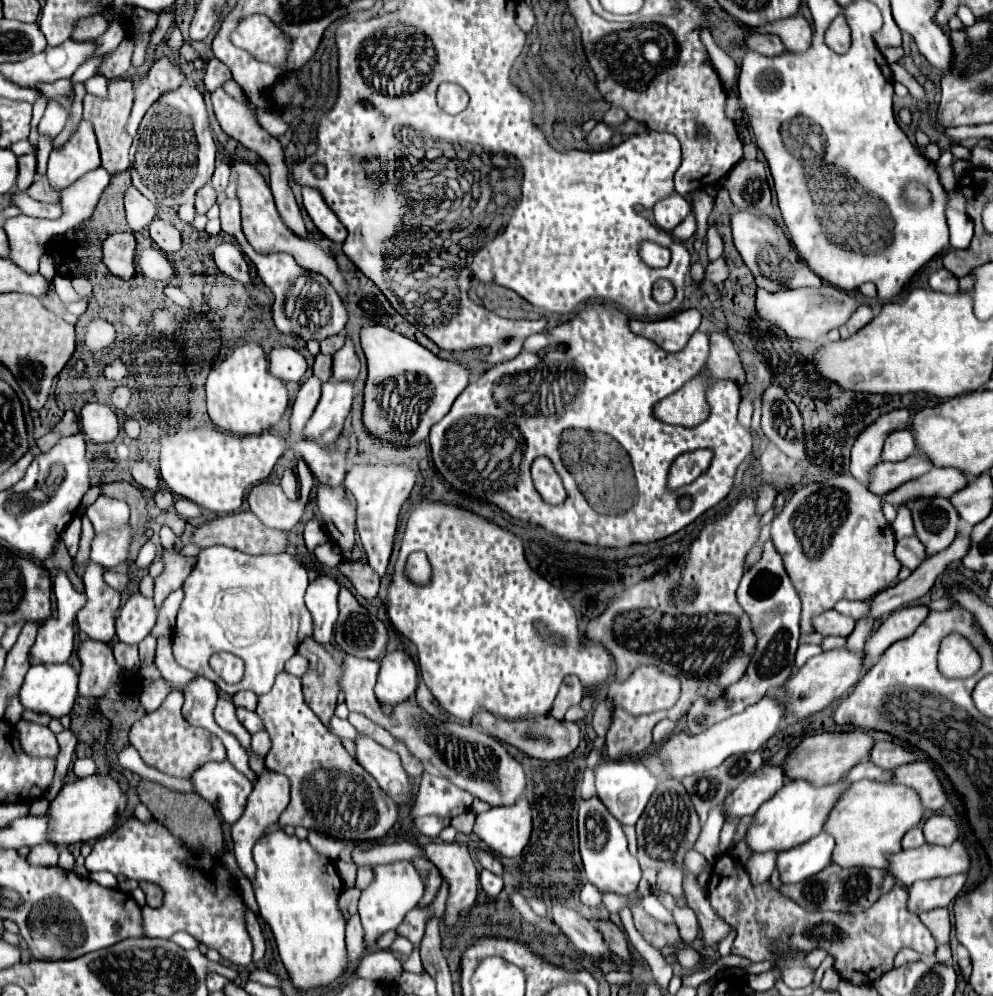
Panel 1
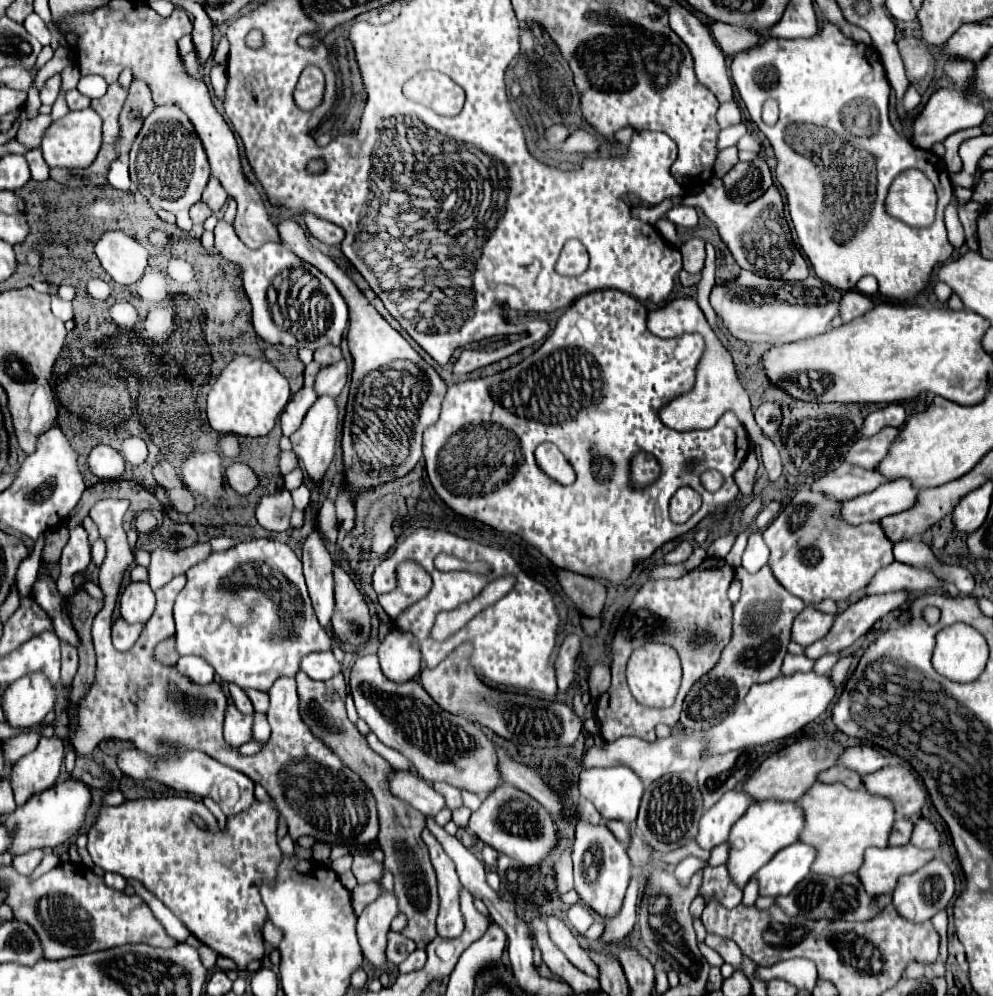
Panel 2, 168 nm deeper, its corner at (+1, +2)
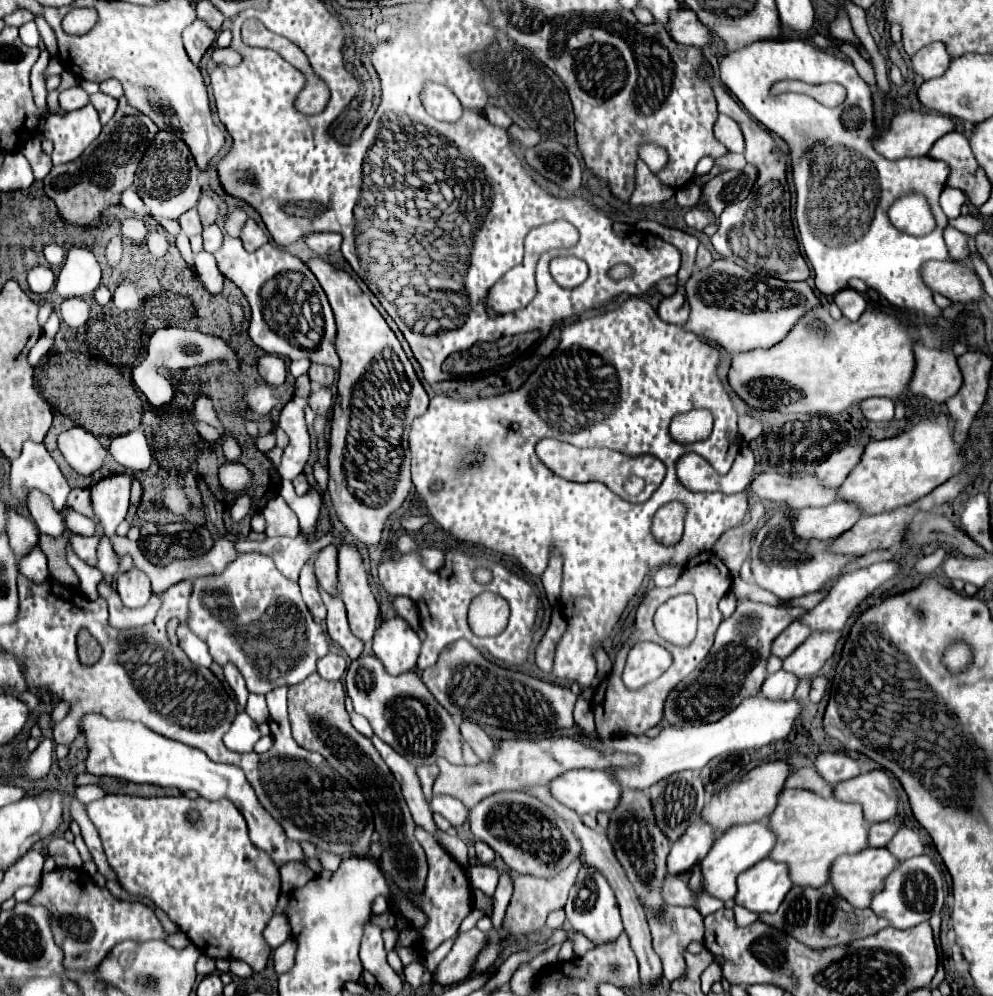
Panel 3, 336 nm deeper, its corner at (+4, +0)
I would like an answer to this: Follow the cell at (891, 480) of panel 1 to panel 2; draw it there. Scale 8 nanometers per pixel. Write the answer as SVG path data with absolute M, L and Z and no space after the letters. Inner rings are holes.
M842 464L826 476L812 482L812 490L826 494L828 498L838 498L838 502L856 498L860 494L876 490L886 480L876 470L862 470L858 466Z

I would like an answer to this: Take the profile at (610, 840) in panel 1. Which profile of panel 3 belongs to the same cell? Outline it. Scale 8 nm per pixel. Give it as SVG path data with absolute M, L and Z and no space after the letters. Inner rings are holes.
M583 866L581 868L581 874L579 874L577 884L573 886L573 890L581 890L583 886L585 886L585 892L569 892L569 900L565 904L569 924L577 932L591 938L595 944L615 940L623 932L623 922L621 922L621 914L619 914L619 906L617 906L617 898L615 898L613 888L605 880L605 876L593 866Z

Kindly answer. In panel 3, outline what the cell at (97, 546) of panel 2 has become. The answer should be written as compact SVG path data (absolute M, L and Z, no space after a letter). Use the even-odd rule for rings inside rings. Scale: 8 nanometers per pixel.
M101 536L101 542L97 546L97 568L103 572L105 578L113 578L119 570L117 570L117 560L113 554L113 546L109 542L109 538Z

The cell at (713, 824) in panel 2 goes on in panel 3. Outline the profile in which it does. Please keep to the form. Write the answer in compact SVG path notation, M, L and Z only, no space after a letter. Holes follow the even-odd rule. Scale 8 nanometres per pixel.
M697 820L695 824L691 824L687 832L671 846L671 854L667 860L669 874L677 876L699 864L711 850L715 838L717 838L715 826L707 824L705 820Z

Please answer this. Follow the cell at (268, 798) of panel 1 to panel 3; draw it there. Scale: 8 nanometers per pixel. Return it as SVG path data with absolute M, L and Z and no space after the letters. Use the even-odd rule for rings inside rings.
M107 794L87 804L87 816L95 824L107 862L117 872L121 886L139 896L147 896L189 936L189 940L209 958L243 960L255 972L261 972L269 960L271 948L263 940L263 928L269 924L279 900L279 866L271 856L257 848L245 824L243 814L229 802L211 802L205 798L139 798ZM199 810L199 822L191 824L185 814Z

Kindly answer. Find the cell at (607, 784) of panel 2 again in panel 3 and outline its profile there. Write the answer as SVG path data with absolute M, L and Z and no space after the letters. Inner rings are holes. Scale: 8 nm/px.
M605 770L565 772L549 786L551 794L579 816L599 812L611 814L619 806L623 794L619 780Z

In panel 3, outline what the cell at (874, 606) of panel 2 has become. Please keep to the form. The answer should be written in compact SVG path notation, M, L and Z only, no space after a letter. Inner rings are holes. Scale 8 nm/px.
M813 632L791 656L783 660L783 670L795 672L799 678L815 678L823 664L833 656L839 640L841 632Z

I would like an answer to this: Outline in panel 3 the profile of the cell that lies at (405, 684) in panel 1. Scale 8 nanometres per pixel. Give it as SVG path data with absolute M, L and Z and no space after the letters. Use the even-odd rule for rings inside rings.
M401 618L385 620L373 636L373 652L391 676L415 670L419 650L419 636Z

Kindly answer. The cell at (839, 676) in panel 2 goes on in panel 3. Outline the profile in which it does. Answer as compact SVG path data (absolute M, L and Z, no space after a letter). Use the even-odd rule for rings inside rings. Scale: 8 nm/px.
M817 676L817 678L813 678L813 682L811 682L811 702L819 702L821 698L823 698L823 694L825 694L825 690L827 690L827 678L825 676Z

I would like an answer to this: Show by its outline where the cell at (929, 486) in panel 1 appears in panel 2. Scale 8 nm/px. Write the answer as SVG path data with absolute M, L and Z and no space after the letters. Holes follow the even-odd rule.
M904 478L886 482L870 494L846 500L842 504L842 522L850 522L854 526L862 522L878 522L884 516L912 508L916 502L916 494L918 490L912 488L912 484Z

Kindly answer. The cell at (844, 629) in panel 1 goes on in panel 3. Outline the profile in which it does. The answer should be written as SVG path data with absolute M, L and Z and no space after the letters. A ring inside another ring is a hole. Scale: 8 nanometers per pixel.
M795 620L793 624L789 624L789 628L785 628L777 638L775 644L771 648L771 652L779 658L787 658L791 652L795 652L797 646L803 644L803 640L807 640L807 636L811 634L811 628L799 620Z

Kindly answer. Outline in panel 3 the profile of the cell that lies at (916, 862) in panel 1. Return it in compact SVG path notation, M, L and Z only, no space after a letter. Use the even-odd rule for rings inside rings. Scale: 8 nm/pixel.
M865 848L859 854L839 856L835 860L835 868L831 868L831 884L833 888L855 908L869 908L871 898L883 890L885 878L899 866L899 860L887 848Z

